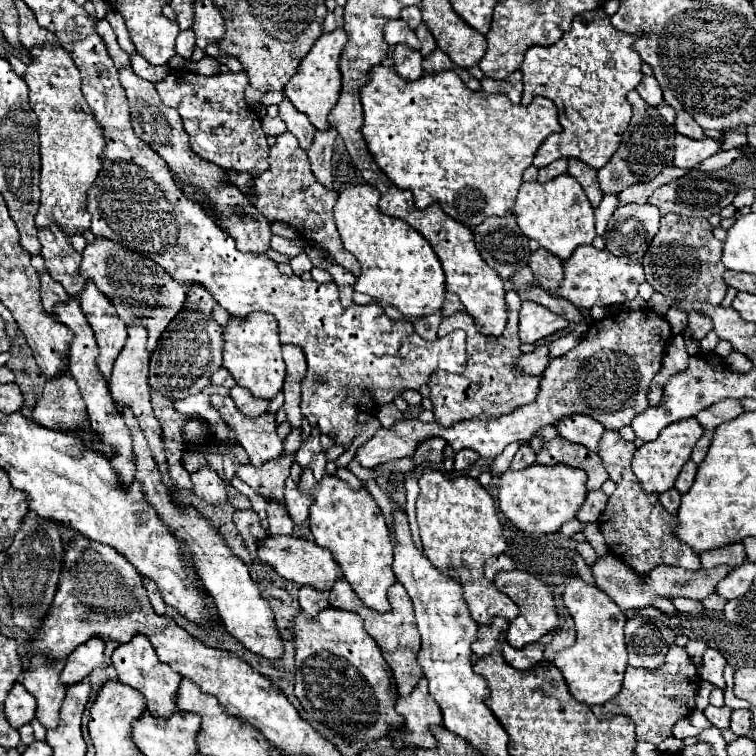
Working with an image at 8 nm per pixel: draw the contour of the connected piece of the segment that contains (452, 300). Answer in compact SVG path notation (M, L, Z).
M447 292L445 304L443 304L443 308L441 308L441 314L443 314L443 316L451 316L451 314L464 310L465 308L463 304L459 302L459 298L457 298L453 292Z

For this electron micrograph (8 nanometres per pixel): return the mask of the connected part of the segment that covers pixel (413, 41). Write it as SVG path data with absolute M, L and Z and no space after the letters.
M389 20L385 24L385 40L389 46L395 46L395 44L407 44L415 50L419 50L419 42L417 42L417 36L413 30L409 30L409 24L403 22L403 20Z

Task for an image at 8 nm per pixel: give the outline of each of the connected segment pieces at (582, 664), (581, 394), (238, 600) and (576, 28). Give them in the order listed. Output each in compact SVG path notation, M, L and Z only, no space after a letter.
M573 578L563 594L563 604L575 620L577 640L571 648L561 650L551 664L557 666L567 682L571 696L587 706L603 704L619 694L623 684L623 674L627 668L627 650L623 628L627 616L621 612L615 602L601 592L597 586L585 584L581 578Z
M643 308L643 310L621 310L615 314L609 314L607 318L593 322L587 336L573 348L569 350L565 356L551 360L551 364L547 366L545 374L541 376L541 386L539 386L539 394L531 404L519 406L515 412L505 414L501 418L471 418L465 420L461 424L453 424L449 428L443 428L437 422L431 424L423 424L419 420L397 420L389 430L381 428L375 432L375 436L365 442L359 450L357 450L357 460L361 462L363 468L375 468L381 462L389 462L395 458L407 458L415 452L415 448L419 446L417 442L423 442L427 438L443 438L447 444L451 444L451 448L455 452L463 450L463 448L471 448L477 454L481 454L483 458L495 458L503 452L503 448L511 442L517 440L529 440L539 428L551 424L553 420L557 422L559 418L567 418L571 414L589 414L591 418L595 418L597 422L601 422L605 428L611 430L621 430L623 426L629 426L631 420L645 412L649 408L647 402L647 392L651 386L653 376L659 372L661 368L661 358L663 358L663 350L667 346L667 342L671 340L671 326L665 320L665 316L657 314L651 308Z
M133 430L131 436L133 436L133 458L137 464L135 478L145 486L145 496L147 496L145 500L155 508L163 526L167 526L169 532L179 542L185 544L185 550L191 552L195 570L197 570L203 586L211 594L211 598L217 606L219 618L225 624L227 632L257 656L263 656L267 660L283 658L283 642L281 642L279 630L275 626L273 612L271 612L269 604L261 598L255 582L251 580L247 564L227 548L221 534L209 524L209 520L201 512L197 512L191 506L181 506L179 502L175 502L171 488L165 486L161 480L161 472L157 468L157 462L151 456L151 448L149 448L143 432Z
M597 8L577 16L557 44L549 48L531 46L525 52L521 104L529 104L535 96L553 100L563 126L561 134L549 136L539 146L533 166L545 168L559 158L581 158L599 170L609 162L631 120L631 104L625 96L643 78L641 58L631 48L633 42L635 36L615 30L605 10Z

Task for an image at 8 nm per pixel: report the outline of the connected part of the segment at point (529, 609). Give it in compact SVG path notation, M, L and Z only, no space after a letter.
M511 570L511 572L497 572L495 576L495 586L507 594L519 608L519 616L515 620L511 620L509 630L507 630L507 642L513 648L523 648L535 640L539 640L541 636L553 632L559 626L559 616L557 616L557 608L553 602L553 594L549 592L549 588L537 580L535 576L531 576L529 572L521 572L521 570Z

